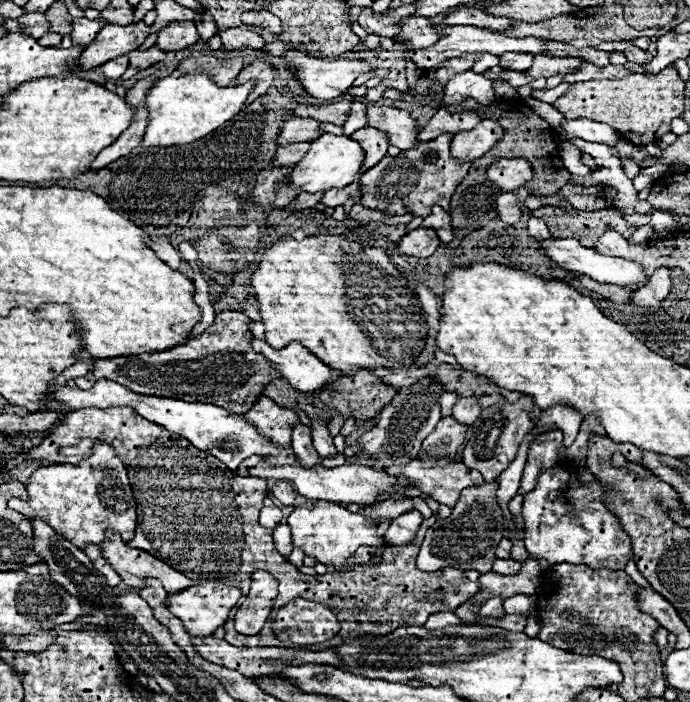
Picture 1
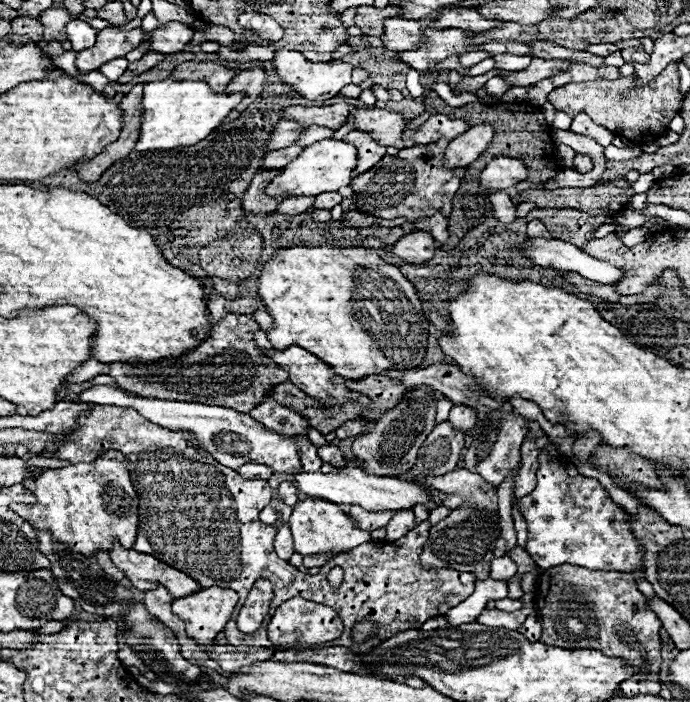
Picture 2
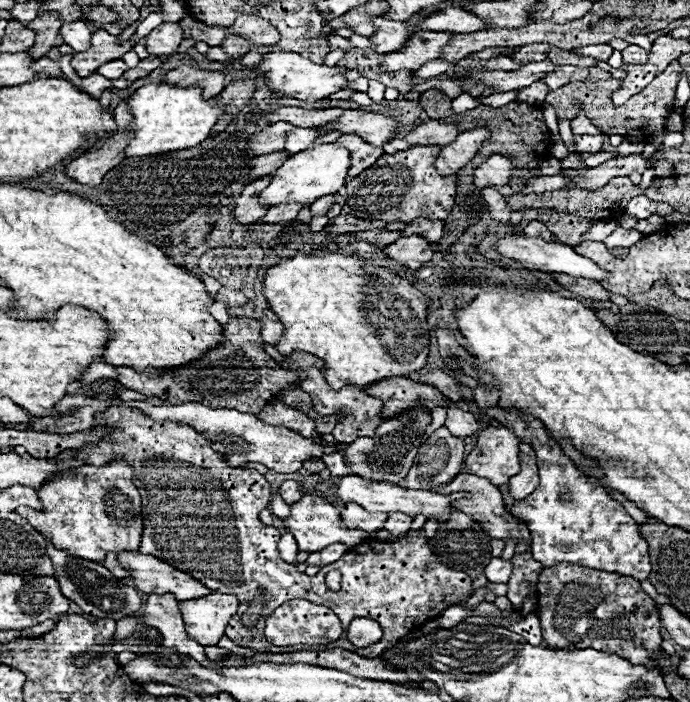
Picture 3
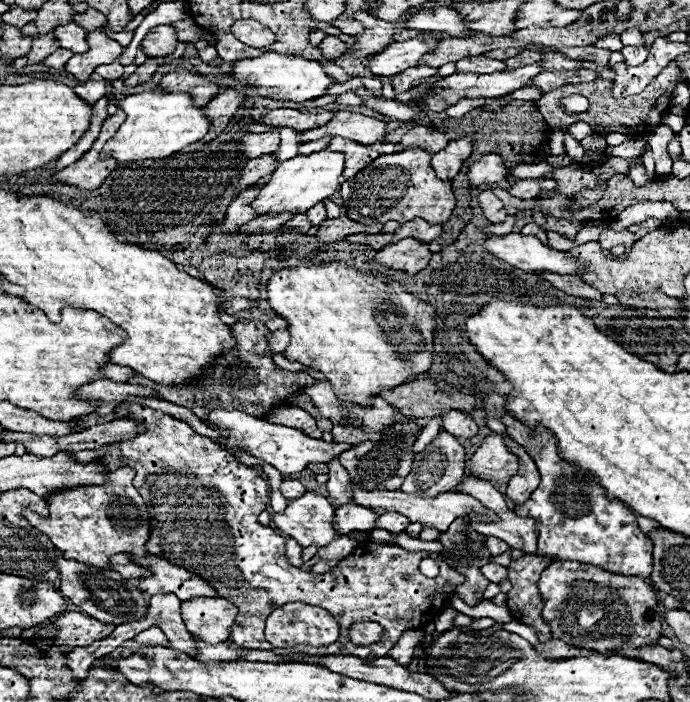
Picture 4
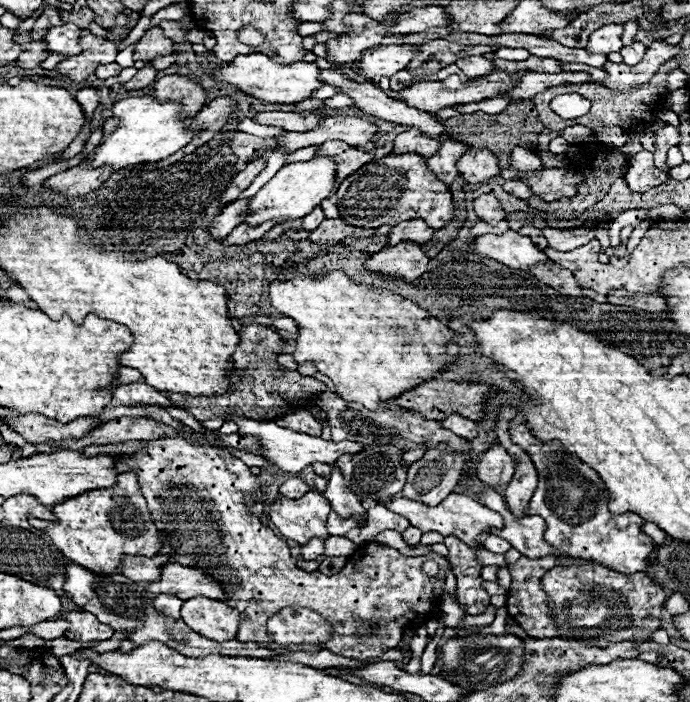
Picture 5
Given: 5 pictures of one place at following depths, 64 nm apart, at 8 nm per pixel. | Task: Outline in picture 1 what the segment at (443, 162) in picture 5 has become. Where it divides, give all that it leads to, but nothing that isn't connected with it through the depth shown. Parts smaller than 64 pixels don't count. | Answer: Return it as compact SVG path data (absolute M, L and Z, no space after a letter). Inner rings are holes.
M482 120L480 124L476 124L476 128L454 134L450 144L452 158L460 162L472 162L480 158L484 152L488 152L500 140L502 134L504 132L498 122Z

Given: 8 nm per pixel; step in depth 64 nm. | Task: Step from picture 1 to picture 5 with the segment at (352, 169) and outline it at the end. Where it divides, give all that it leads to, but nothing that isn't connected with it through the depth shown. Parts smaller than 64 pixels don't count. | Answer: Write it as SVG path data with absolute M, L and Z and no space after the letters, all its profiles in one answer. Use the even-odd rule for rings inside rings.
M312 158L308 162L296 162L296 164L286 164L282 166L276 176L266 182L254 198L248 202L248 216L244 218L242 224L248 226L260 226L264 222L274 222L274 224L286 224L290 220L298 220L312 212L324 198L328 198L334 190L336 178L336 162L332 158Z

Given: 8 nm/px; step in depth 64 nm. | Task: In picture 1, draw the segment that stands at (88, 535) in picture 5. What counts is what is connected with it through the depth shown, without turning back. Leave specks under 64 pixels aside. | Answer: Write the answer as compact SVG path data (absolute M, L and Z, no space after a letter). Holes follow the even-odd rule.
M96 444L88 460L80 464L56 464L38 468L28 484L30 500L12 498L8 508L24 514L28 520L44 520L60 536L84 550L88 544L102 544L106 530L120 532L130 542L136 530L136 500L128 482L126 466L108 444Z

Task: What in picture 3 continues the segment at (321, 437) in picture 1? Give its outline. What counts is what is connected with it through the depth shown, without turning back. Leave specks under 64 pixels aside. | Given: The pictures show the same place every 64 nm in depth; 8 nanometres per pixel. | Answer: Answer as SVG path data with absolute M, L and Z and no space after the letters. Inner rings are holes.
M332 452L332 454L324 456L322 462L324 462L326 468L332 472L332 480L340 480L340 476L348 476L348 472L350 472L348 466L344 464L340 452Z

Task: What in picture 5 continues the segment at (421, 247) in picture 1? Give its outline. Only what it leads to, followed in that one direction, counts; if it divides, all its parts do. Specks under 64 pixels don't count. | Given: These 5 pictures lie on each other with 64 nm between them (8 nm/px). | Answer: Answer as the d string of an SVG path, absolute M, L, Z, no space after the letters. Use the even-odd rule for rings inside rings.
M400 242L396 246L384 246L380 252L372 254L364 262L364 268L368 272L390 274L404 282L414 282L426 272L428 260L430 258L420 250L418 244Z

